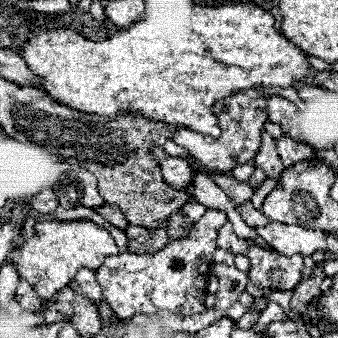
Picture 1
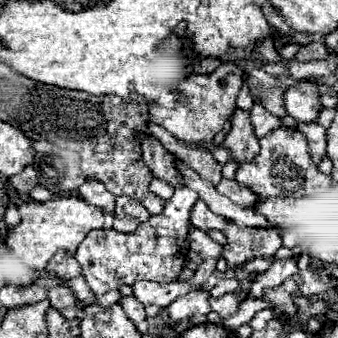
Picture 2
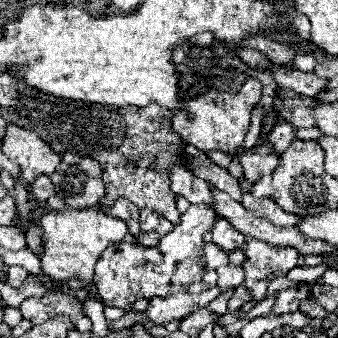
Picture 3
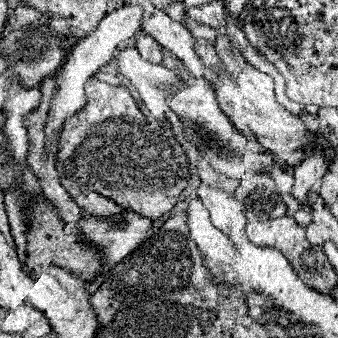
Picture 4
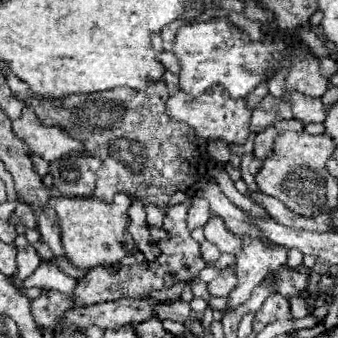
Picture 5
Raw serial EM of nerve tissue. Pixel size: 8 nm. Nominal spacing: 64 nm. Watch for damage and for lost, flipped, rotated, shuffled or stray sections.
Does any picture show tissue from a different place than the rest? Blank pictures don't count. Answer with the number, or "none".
4

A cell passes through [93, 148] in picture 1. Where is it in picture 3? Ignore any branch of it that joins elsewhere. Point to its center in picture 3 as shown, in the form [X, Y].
[136, 148]

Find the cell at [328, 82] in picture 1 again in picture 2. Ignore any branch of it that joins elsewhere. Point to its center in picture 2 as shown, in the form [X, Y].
[316, 51]

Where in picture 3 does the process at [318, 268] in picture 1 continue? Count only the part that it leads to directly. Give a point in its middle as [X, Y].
[287, 300]

